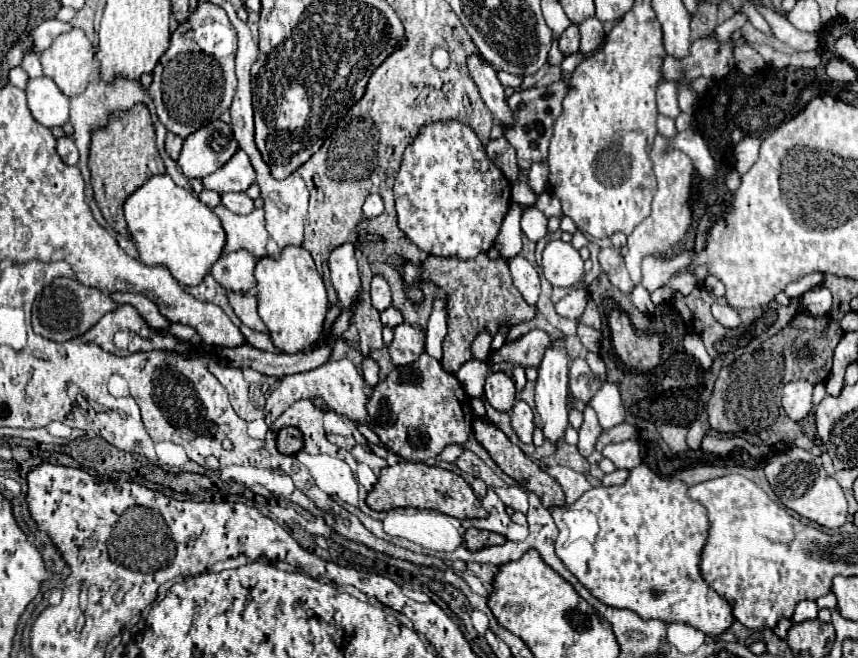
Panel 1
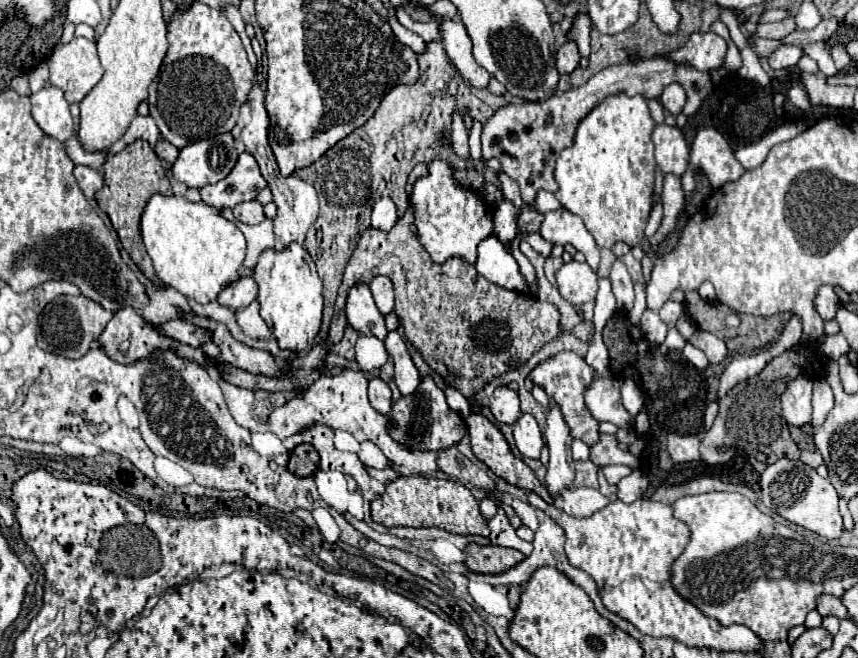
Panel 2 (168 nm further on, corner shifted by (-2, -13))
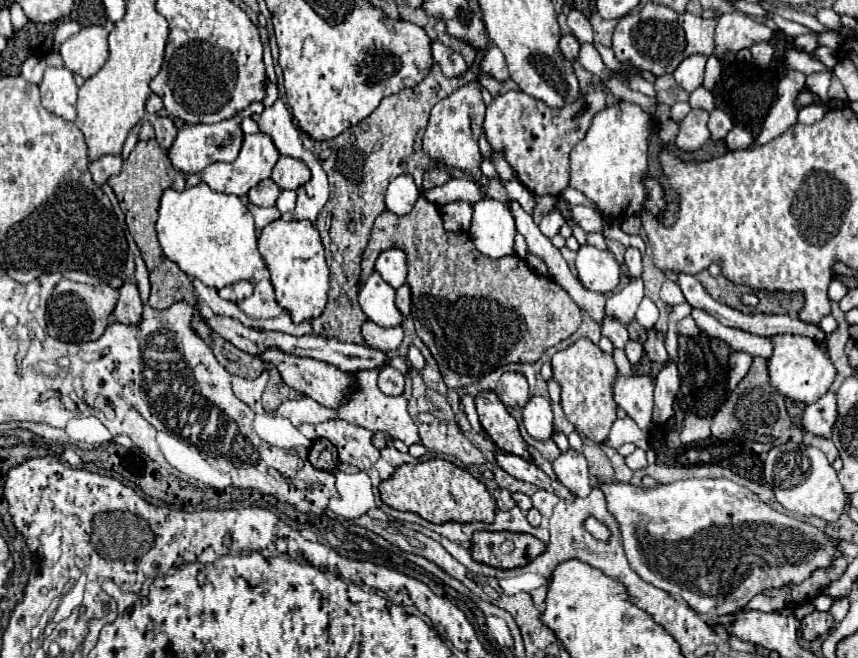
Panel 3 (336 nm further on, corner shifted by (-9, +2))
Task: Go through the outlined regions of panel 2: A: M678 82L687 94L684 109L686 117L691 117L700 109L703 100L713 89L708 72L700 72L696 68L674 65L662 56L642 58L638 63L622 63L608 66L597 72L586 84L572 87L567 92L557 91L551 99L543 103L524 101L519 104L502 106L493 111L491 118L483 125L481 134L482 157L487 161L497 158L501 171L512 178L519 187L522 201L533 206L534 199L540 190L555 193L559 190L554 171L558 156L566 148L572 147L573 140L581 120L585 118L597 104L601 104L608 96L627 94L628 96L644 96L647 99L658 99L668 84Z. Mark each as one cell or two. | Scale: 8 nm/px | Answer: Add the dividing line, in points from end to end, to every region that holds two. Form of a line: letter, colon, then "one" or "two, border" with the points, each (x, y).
A: one

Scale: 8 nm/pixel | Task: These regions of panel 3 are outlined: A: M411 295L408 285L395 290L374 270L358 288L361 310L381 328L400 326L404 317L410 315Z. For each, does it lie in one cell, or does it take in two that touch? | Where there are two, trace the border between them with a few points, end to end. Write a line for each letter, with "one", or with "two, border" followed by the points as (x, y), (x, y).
A: two, border (396, 290), (394, 304), (404, 316)

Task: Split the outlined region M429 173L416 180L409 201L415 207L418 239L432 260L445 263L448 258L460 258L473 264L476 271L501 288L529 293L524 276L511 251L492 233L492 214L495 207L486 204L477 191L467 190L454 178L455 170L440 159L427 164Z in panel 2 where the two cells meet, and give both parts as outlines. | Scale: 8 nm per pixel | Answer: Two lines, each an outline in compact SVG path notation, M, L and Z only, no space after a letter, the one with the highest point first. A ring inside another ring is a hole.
M440 159L427 164L429 173L416 180L409 201L415 207L418 239L432 260L445 263L448 258L460 258L468 264L475 264L477 244L492 233L492 214L495 207L486 204L477 191L467 190L454 178L455 170Z
M495 235L485 237L477 244L476 271L501 288L529 293L524 276L511 251Z

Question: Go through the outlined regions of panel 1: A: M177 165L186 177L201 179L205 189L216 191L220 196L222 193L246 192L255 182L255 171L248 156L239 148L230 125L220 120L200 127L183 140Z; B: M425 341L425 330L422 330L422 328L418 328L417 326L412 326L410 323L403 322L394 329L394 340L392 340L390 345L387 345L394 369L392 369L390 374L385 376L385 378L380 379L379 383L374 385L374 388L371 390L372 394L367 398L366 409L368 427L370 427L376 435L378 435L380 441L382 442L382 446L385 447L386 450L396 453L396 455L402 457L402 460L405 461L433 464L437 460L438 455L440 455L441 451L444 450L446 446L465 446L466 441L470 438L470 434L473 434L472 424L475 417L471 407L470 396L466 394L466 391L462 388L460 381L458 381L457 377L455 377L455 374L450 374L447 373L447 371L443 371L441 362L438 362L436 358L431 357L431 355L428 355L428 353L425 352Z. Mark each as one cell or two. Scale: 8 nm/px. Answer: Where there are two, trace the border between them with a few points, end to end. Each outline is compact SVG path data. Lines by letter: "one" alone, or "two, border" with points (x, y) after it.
A: two, border (239, 148), (228, 162), (201, 179)
B: two, border (424, 352), (407, 365), (394, 366)

